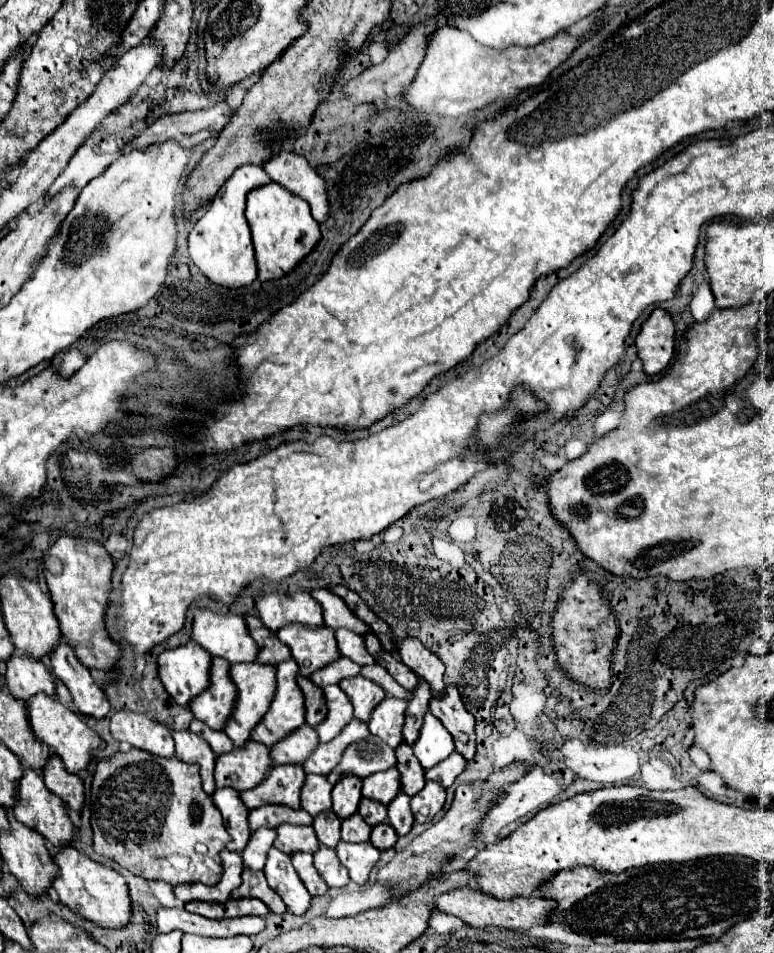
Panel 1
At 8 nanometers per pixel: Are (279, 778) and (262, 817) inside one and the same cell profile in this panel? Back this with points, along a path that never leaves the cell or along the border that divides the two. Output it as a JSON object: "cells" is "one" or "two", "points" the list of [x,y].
{"cells":"two","points":[[249,810],[257,809],[258,807],[263,807],[264,805],[271,804],[285,805],[286,807],[295,810],[301,808]]}

